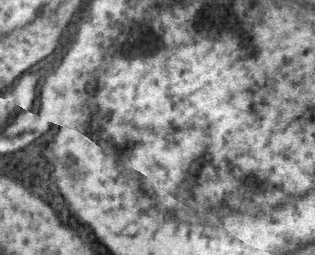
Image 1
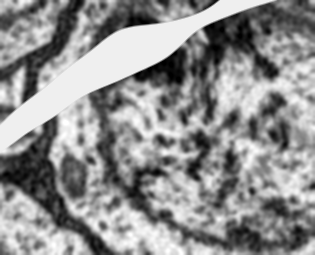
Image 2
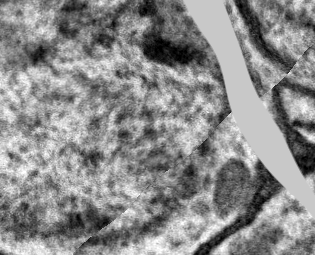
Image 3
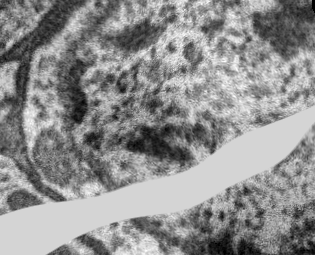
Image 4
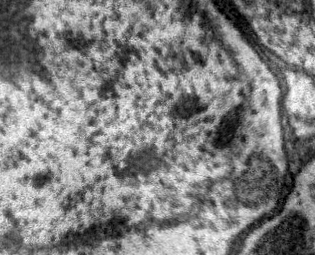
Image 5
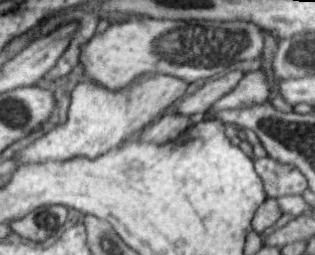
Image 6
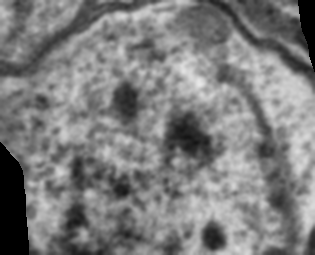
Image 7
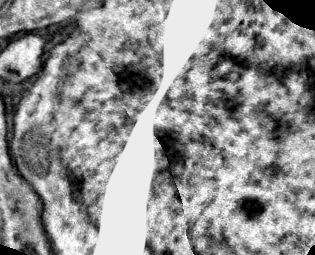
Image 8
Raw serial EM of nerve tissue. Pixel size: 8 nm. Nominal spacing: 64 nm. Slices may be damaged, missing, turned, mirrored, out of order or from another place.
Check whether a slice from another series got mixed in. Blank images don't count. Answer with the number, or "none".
6

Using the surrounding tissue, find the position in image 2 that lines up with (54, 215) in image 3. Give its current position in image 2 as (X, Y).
(266, 235)

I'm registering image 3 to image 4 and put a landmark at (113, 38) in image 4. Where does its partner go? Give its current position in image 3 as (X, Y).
(191, 52)

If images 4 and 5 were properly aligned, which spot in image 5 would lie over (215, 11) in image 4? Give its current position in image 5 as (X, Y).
(86, 49)

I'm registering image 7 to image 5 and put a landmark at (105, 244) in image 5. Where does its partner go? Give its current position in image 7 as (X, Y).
(283, 161)

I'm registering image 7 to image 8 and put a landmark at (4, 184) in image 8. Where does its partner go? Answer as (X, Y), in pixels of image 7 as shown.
(249, 0)

